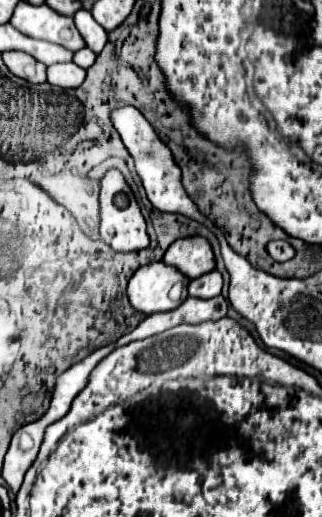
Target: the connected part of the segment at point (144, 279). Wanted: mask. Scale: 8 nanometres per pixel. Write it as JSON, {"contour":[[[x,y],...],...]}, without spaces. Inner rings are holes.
{"contour":[[[153,262],[139,268],[133,274],[133,278],[129,280],[127,294],[135,310],[143,314],[155,314],[177,308],[187,298],[187,284],[189,278],[181,274],[177,268],[167,266],[163,262]],[[177,283],[183,285],[183,296],[181,293],[179,300],[173,300],[169,293]]]}

